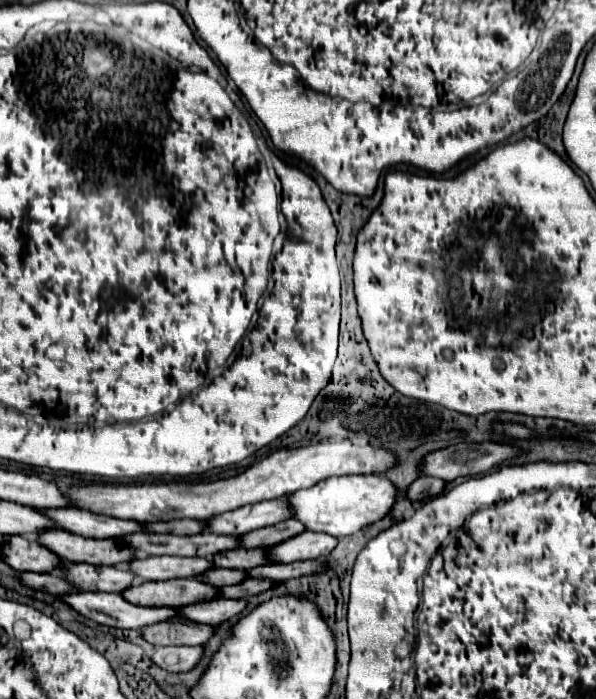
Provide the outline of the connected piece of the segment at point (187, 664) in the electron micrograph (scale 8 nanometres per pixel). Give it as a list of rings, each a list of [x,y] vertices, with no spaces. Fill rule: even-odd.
[[[169,646],[159,648],[151,660],[167,672],[187,672],[193,670],[203,656],[203,646]]]

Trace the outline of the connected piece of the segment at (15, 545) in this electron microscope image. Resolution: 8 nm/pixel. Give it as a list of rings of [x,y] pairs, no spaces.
[[[13,536],[9,544],[3,546],[3,558],[5,562],[17,570],[17,572],[57,572],[63,560],[41,546],[37,540],[31,538],[31,542],[23,536]]]

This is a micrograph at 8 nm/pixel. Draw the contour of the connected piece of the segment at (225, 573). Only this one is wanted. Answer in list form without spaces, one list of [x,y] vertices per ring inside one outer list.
[[[213,568],[205,576],[201,576],[203,582],[209,582],[211,586],[231,586],[231,584],[241,584],[249,578],[245,570],[231,570],[231,568]]]

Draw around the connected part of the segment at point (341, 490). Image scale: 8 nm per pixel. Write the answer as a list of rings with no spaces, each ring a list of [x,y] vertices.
[[[377,474],[327,478],[325,482],[319,482],[309,490],[299,490],[291,494],[295,518],[305,522],[309,530],[325,532],[335,538],[351,536],[361,528],[379,522],[391,512],[391,508],[395,506],[395,500],[397,500],[395,484],[389,478],[377,476]]]

